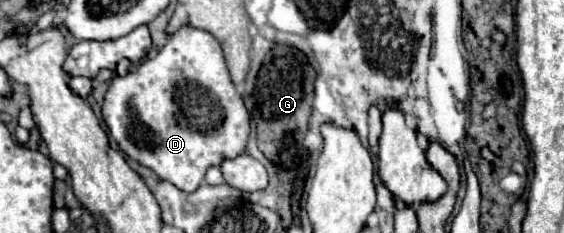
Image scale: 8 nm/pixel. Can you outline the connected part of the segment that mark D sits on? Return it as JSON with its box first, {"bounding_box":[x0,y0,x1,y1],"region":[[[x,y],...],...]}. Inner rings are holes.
{"bounding_box":[102,25,250,191],"region":[[[190,25],[180,27],[156,57],[142,61],[126,77],[112,79],[102,103],[102,117],[122,153],[182,191],[200,187],[208,167],[238,157],[250,133],[248,113],[230,81],[220,43],[208,31]],[[190,89],[210,97],[210,105],[218,109],[218,121],[210,129],[194,129],[182,117],[182,105],[186,105],[182,97]]]}

